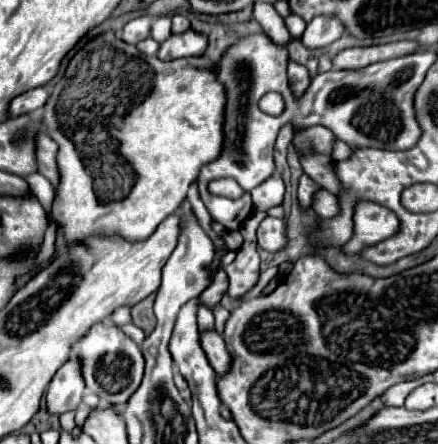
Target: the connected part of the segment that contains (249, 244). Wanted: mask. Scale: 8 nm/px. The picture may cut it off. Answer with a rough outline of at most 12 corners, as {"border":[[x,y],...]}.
{"border":[[267,213],[241,227],[244,242],[226,267],[228,293],[240,299],[258,281],[256,232]]}

